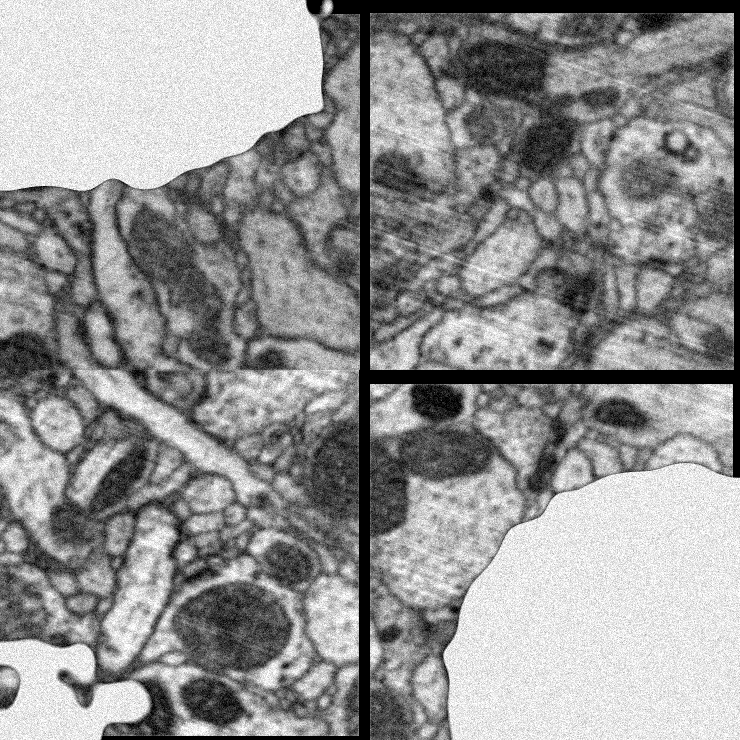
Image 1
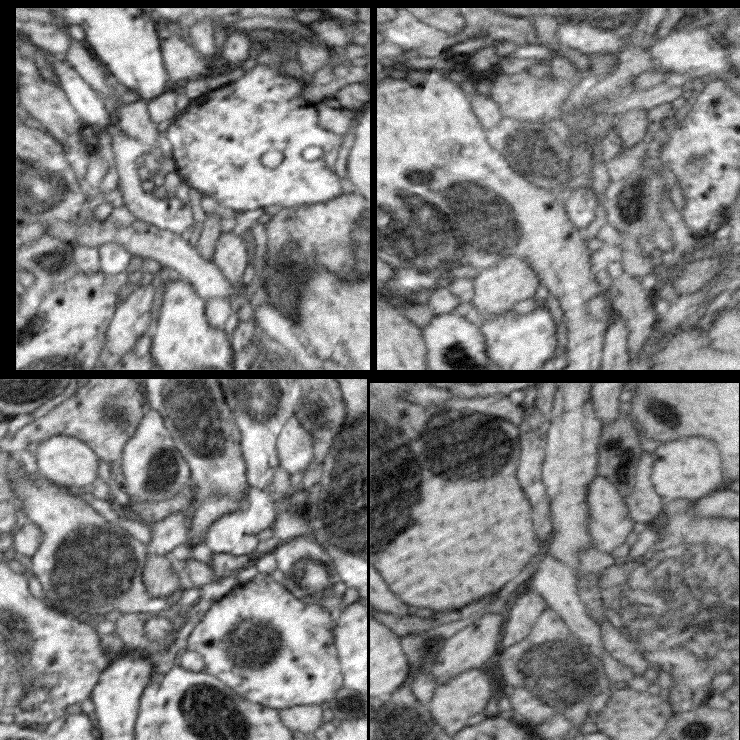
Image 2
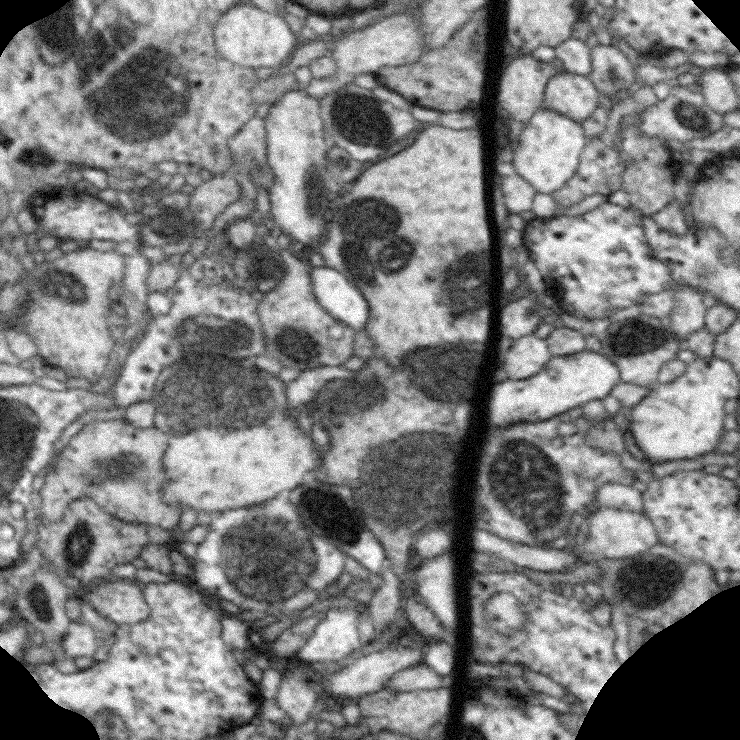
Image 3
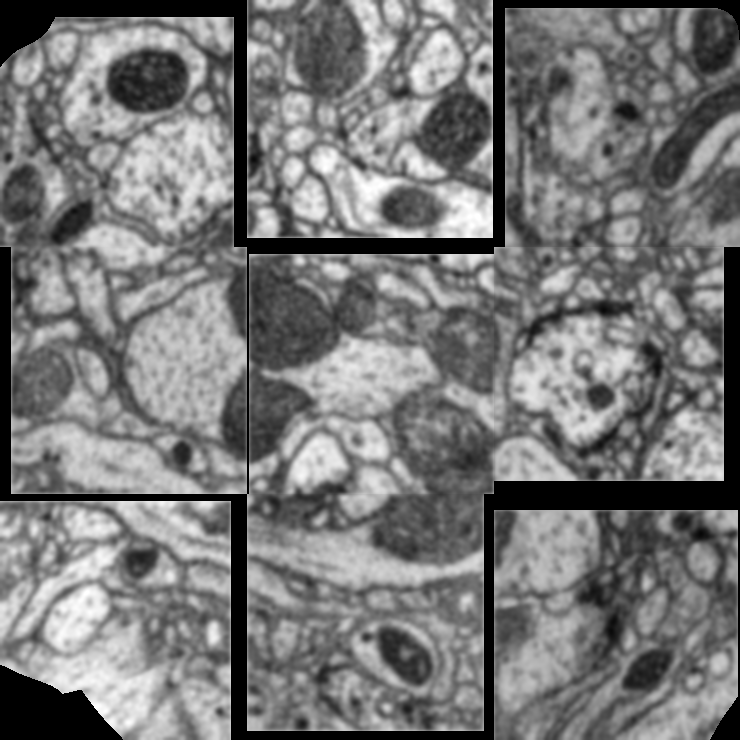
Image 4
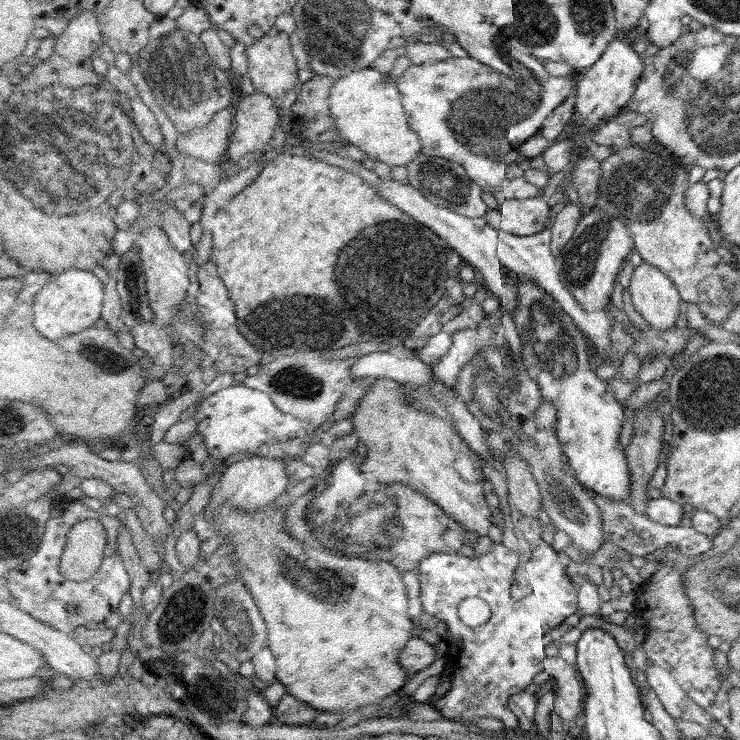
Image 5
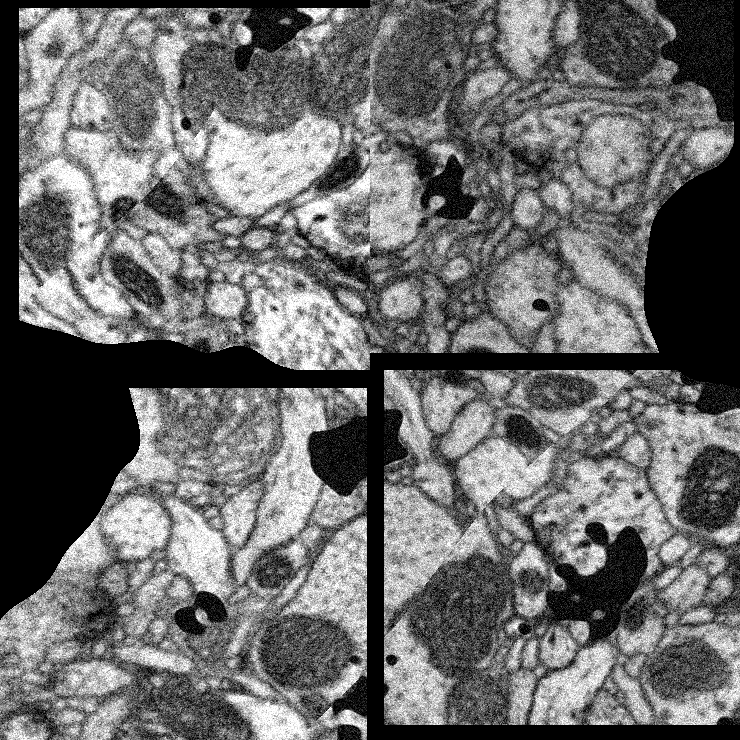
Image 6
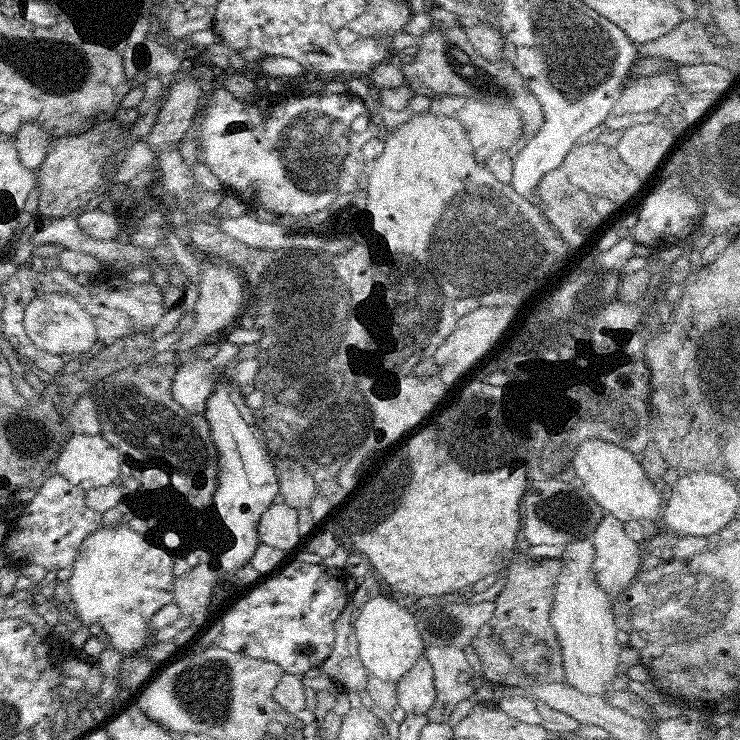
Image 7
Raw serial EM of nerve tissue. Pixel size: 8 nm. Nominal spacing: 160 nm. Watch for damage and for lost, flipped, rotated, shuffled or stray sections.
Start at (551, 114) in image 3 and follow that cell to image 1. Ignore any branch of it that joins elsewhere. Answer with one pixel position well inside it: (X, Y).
(340, 620)

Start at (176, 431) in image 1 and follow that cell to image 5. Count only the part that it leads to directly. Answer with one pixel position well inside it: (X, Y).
(532, 258)

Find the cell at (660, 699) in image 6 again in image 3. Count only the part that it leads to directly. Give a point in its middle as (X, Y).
(681, 420)

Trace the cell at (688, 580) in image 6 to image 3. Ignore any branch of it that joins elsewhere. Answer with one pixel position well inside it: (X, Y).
(688, 312)

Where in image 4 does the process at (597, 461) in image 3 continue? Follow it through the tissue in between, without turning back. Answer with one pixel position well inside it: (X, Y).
(464, 126)

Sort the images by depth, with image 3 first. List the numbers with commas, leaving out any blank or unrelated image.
3, 7, 6, 4, 2, 5, 1

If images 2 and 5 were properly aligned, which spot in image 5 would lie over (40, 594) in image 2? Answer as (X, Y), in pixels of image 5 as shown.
(686, 157)

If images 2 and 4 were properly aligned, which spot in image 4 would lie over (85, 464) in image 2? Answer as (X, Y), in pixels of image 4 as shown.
(429, 80)

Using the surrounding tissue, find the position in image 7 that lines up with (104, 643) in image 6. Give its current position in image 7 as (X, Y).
(652, 346)

